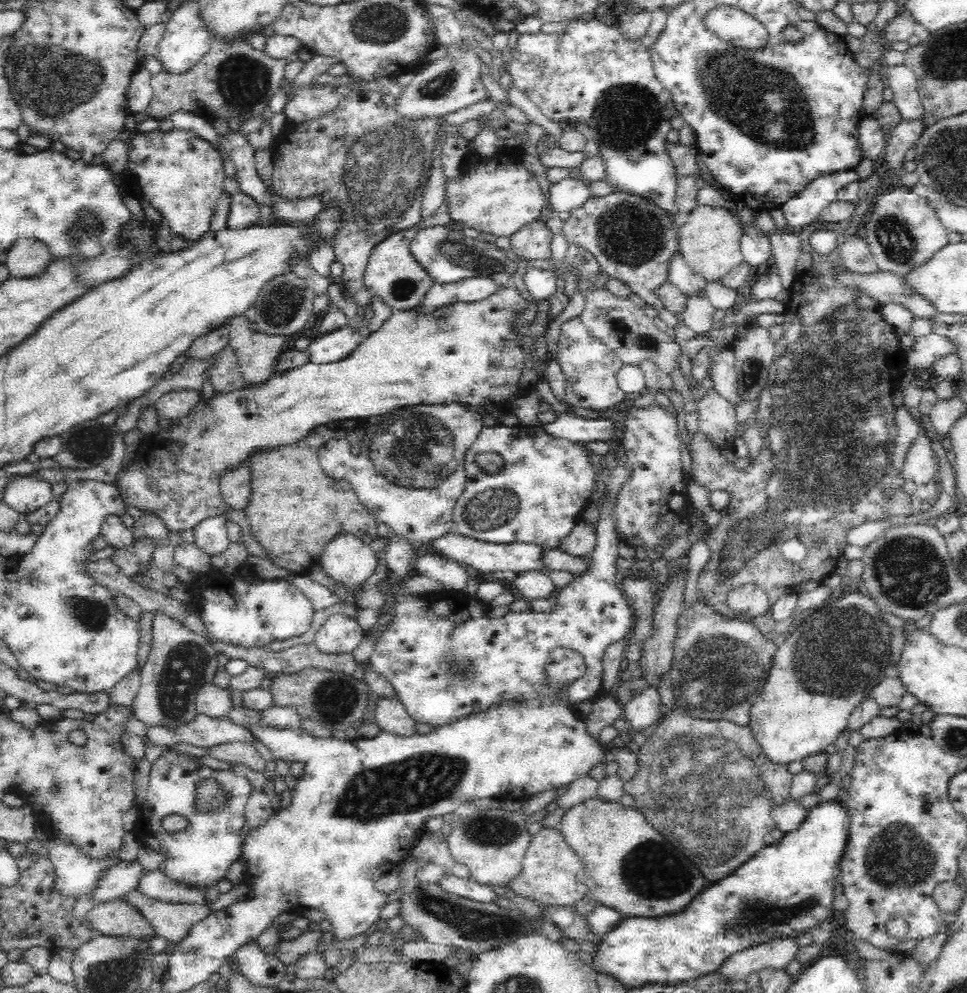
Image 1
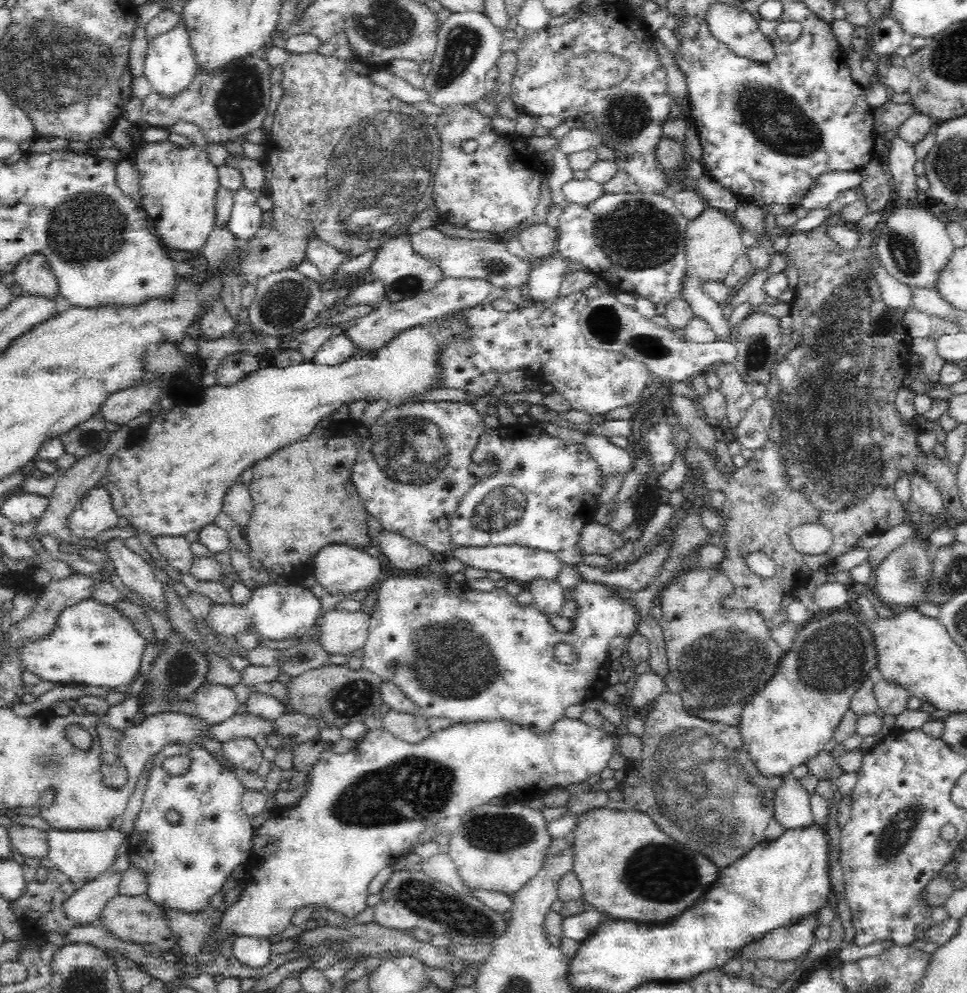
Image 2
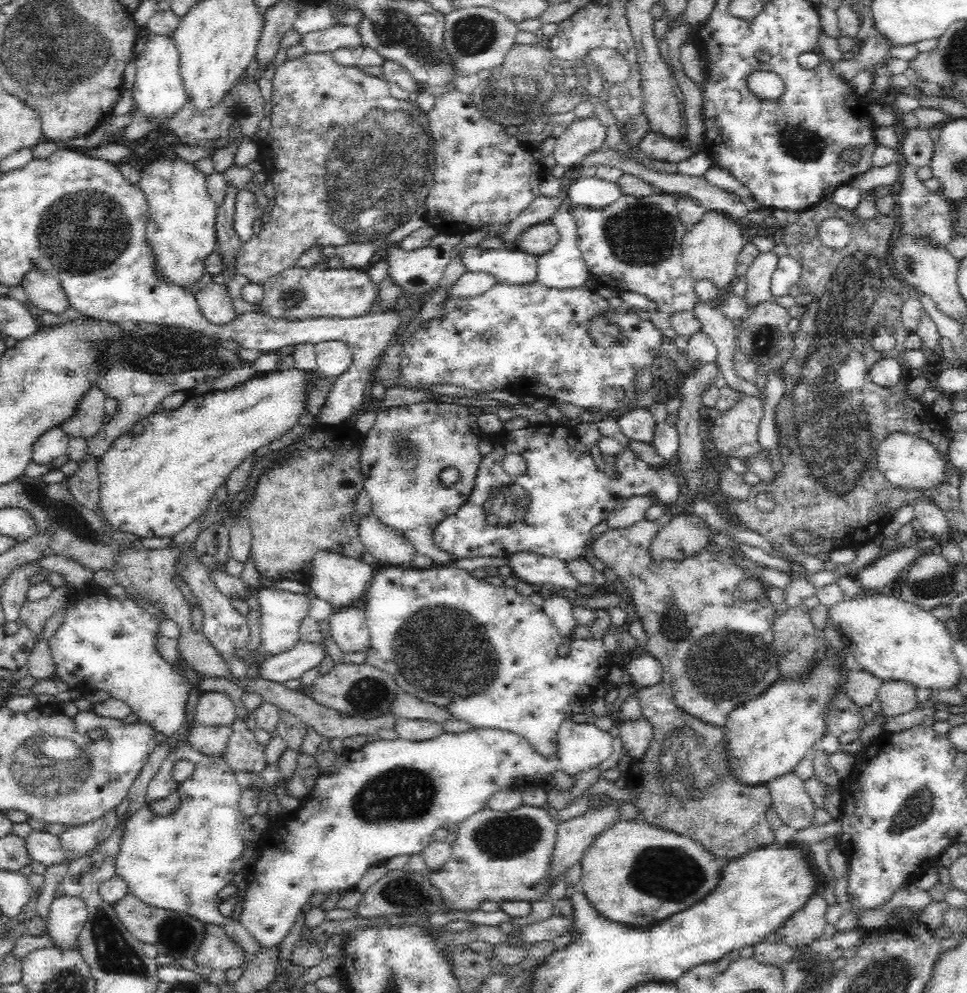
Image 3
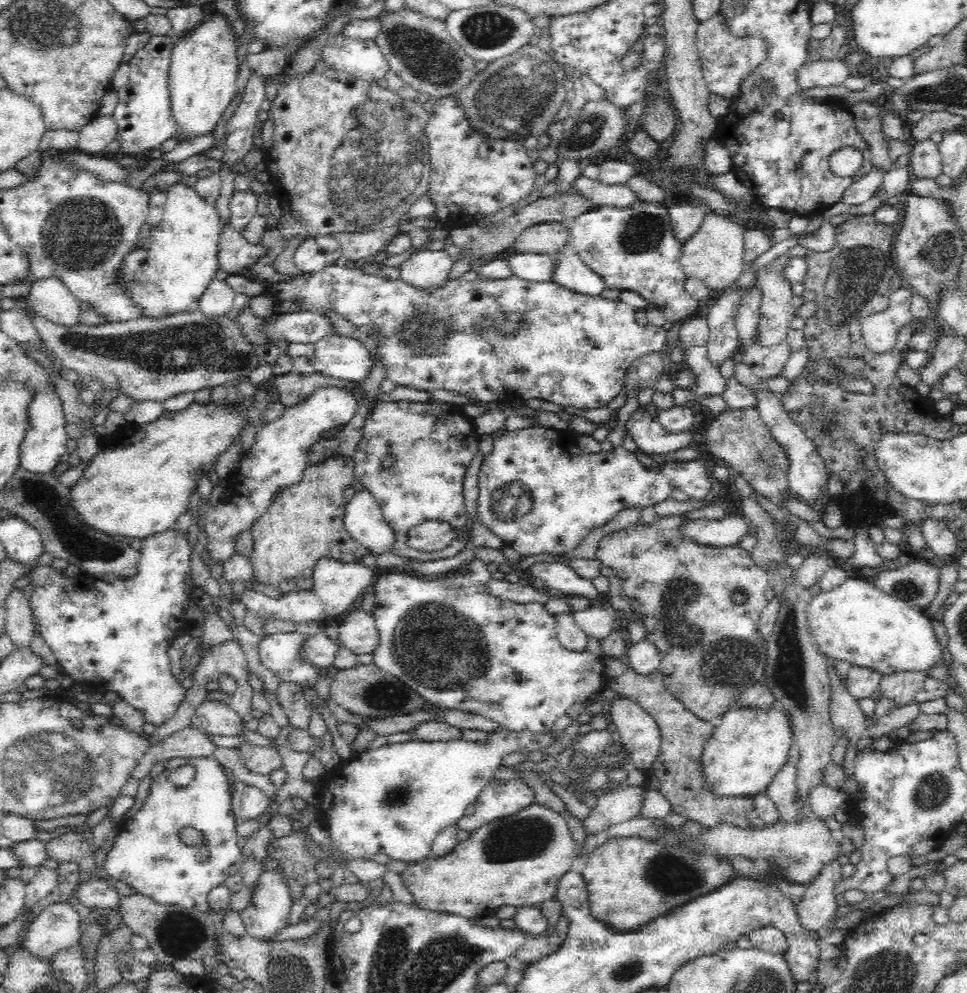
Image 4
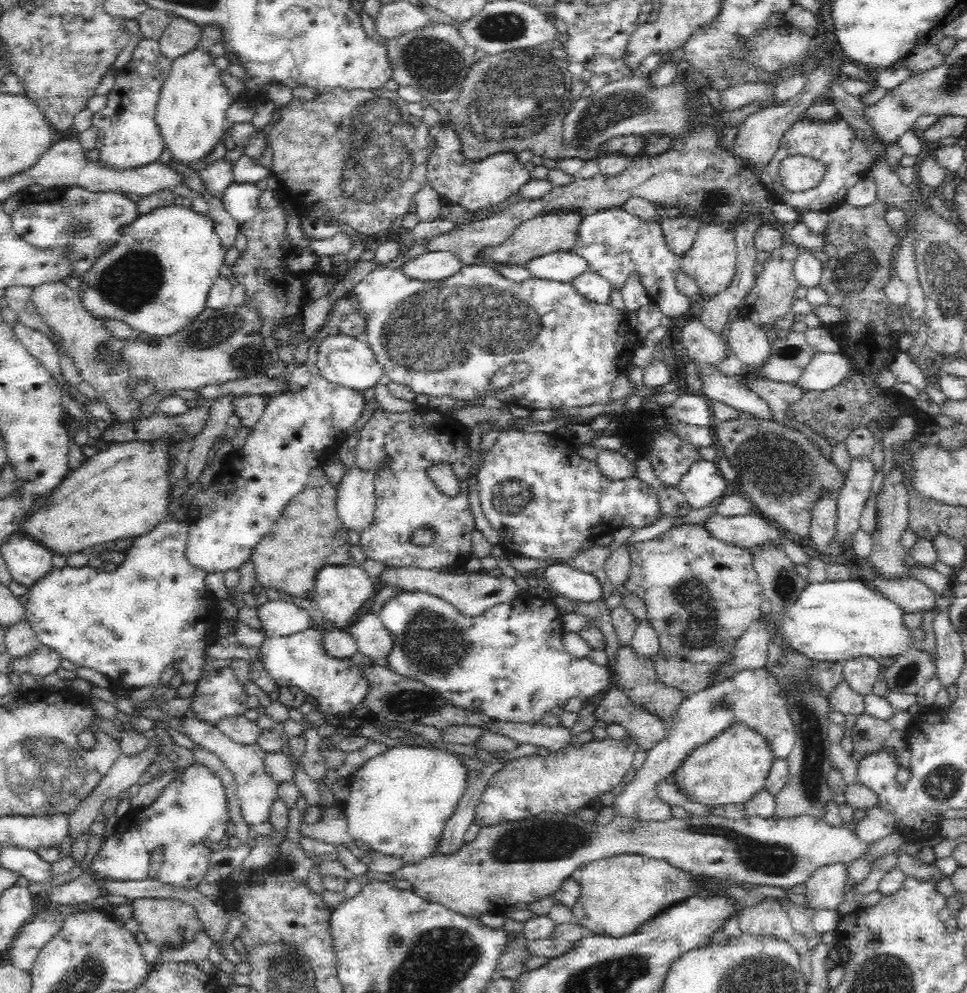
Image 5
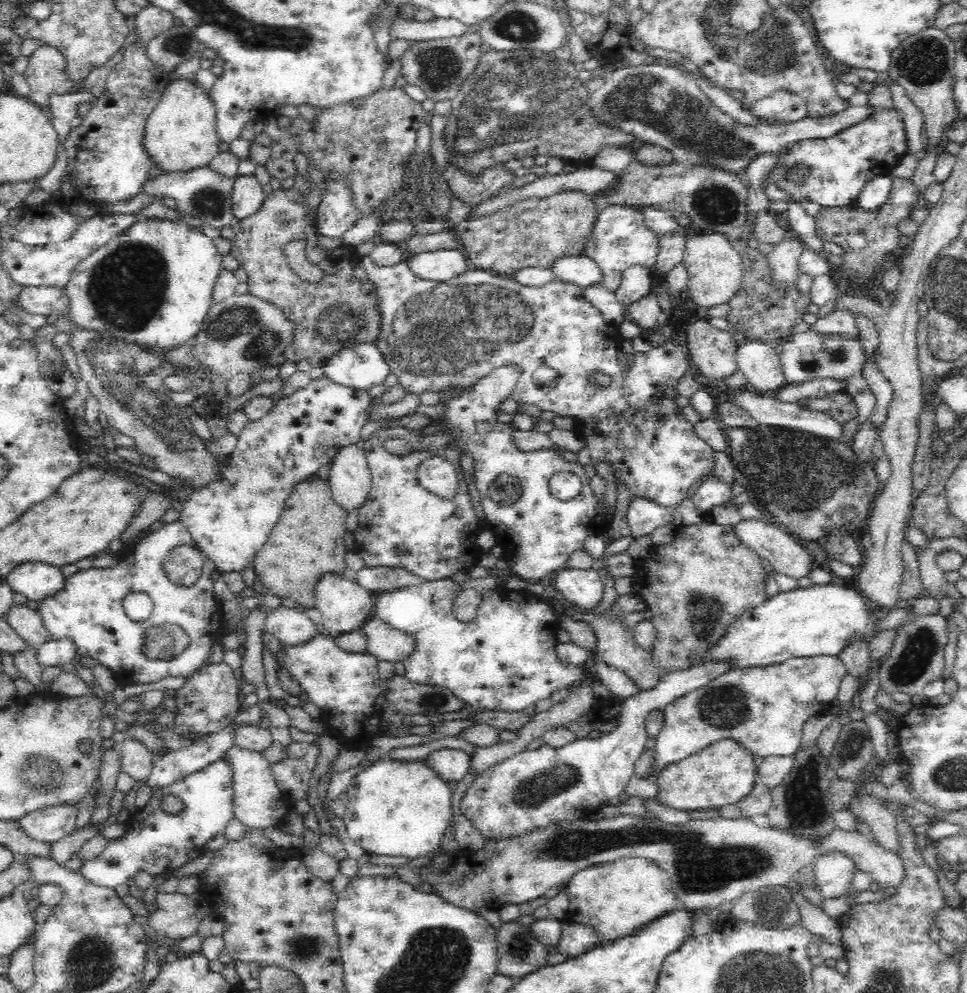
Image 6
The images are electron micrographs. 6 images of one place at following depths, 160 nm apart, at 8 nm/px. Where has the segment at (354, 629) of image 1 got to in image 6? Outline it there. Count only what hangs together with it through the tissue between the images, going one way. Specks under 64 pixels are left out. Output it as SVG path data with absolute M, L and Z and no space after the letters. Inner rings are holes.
M372 616L360 630L366 637L366 651L378 660L400 662L416 650L413 635L394 629L387 622Z

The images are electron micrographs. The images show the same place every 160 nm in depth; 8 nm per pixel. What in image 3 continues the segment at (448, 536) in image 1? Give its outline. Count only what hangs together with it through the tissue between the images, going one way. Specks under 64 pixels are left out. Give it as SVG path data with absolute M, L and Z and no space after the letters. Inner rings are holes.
M512 553L502 558L504 564L510 567L512 576L539 590L551 590L555 587L576 590L581 586L570 574L567 563L559 558L534 553Z

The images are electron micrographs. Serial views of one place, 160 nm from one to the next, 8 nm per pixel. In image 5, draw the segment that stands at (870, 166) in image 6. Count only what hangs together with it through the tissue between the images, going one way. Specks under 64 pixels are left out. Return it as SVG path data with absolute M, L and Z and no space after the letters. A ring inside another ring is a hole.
M804 114L783 134L779 148L772 154L769 162L762 164L760 168L748 164L747 168L767 188L776 202L792 206L799 214L804 212L829 214L845 203L845 196L850 187L865 178L866 170L872 164L872 143L859 139L843 117L833 122L808 118ZM796 155L810 156L826 164L825 175L814 188L802 192L790 192L785 189L779 173L779 164L787 156Z

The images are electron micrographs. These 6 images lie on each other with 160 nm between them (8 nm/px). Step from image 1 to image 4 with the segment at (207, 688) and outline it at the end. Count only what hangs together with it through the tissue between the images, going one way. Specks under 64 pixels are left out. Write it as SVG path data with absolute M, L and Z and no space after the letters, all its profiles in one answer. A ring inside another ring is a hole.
M206 700L195 711L192 726L212 736L237 736L241 734L243 721L231 703Z

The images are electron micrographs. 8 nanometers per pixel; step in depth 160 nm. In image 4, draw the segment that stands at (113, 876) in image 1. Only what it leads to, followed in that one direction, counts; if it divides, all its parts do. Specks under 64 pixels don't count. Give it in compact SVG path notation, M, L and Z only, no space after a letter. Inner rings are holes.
M56 902L43 908L42 912L31 920L29 927L22 936L20 948L31 952L36 958L50 959L59 951L80 942L80 915L68 902Z

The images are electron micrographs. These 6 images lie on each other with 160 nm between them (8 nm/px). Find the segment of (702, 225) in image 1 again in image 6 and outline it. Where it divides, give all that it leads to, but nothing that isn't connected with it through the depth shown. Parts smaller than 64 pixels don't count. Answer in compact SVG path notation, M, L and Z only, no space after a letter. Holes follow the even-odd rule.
M722 234L690 235L686 242L683 266L688 274L688 296L702 308L711 309L728 303L740 290L743 282L743 261L739 253Z

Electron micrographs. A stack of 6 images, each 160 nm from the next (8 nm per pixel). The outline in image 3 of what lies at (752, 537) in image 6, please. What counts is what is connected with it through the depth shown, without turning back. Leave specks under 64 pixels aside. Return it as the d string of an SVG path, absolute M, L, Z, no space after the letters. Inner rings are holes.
M675 511L671 519L658 530L650 542L654 560L678 561L695 555L710 544L712 529L700 517L682 515Z

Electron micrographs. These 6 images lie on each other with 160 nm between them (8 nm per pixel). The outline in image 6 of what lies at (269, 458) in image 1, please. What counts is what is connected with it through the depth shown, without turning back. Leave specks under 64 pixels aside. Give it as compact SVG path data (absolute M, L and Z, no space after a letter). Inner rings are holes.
M317 474L299 482L286 498L280 518L273 524L266 542L252 562L257 580L267 592L280 598L292 598L298 608L312 611L315 588L326 574L347 574L343 535L346 532L347 510L332 497L328 481Z

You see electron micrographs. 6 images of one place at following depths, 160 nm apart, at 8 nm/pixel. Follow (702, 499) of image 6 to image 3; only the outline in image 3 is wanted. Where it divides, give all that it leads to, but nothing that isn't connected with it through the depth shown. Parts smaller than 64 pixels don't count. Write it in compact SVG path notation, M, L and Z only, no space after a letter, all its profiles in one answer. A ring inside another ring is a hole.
M533 419L527 427L506 430L505 428L490 436L493 447L482 457L477 470L474 488L469 500L452 514L444 519L433 530L433 543L449 552L456 558L476 558L476 556L502 557L512 553L534 553L542 556L556 557L564 562L583 558L586 547L591 541L592 528L614 509L618 502L636 494L650 496L654 492L658 499L657 504L673 508L674 500L680 494L680 482L670 470L658 470L644 464L628 449L628 458L624 458L626 472L622 472L620 480L608 480L602 472L596 470L594 458L586 445L575 436L574 429L563 427L552 422ZM510 453L520 454L526 460L525 472L516 476L509 475L502 467L502 460Z

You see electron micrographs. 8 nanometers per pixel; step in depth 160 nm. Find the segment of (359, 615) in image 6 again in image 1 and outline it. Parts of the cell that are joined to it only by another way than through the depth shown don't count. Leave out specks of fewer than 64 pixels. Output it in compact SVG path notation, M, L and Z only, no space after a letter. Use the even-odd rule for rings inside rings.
M344 532L335 536L322 551L319 564L326 571L326 574L337 582L346 586L362 585L367 578L372 576L376 568L376 553L370 549L368 543L360 540L357 535Z

